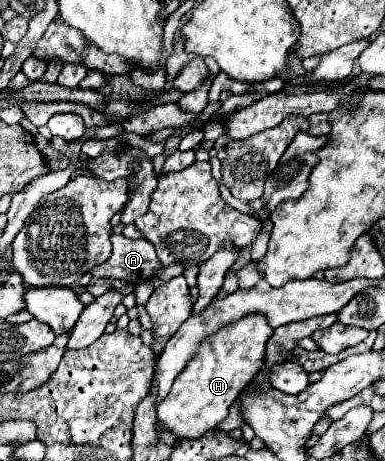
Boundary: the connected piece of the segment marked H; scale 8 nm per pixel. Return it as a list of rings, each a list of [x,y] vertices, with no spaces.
[[[263,314],[243,316],[241,320],[225,324],[215,334],[207,336],[201,342],[201,348],[197,350],[197,354],[189,360],[189,364],[173,382],[171,392],[157,406],[161,426],[165,430],[171,430],[177,438],[199,438],[207,430],[213,430],[229,414],[229,406],[239,398],[239,394],[249,386],[249,382],[261,372],[265,362],[265,344],[271,336],[273,336],[273,328],[267,324],[267,318]]]

